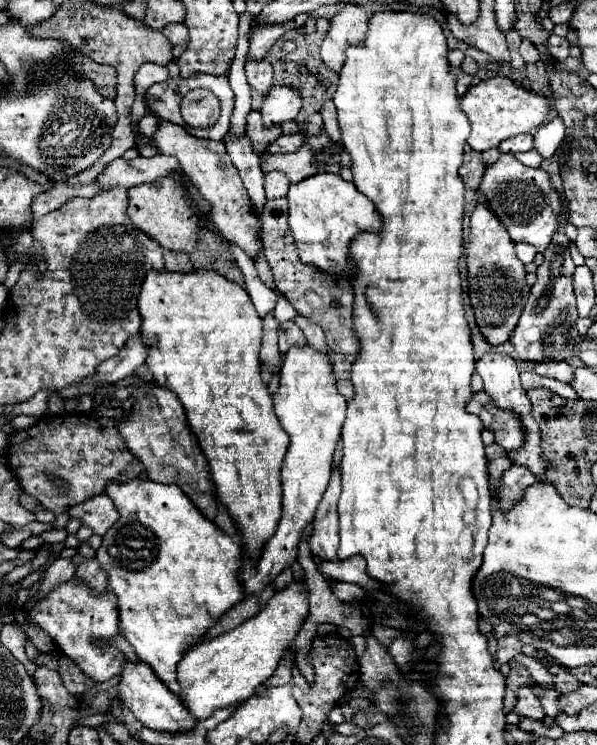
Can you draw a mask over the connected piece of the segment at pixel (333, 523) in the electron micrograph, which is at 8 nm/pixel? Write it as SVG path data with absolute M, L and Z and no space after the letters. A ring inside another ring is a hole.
M334 466L328 490L326 490L318 510L316 510L314 532L312 532L312 538L310 538L310 550L318 558L328 558L328 560L336 558L336 550L338 550L338 542L340 542L336 504L338 504L340 492L342 492L340 468Z

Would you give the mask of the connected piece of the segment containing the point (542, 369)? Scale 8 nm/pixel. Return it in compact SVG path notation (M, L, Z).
M534 362L534 372L560 382L570 382L574 368L568 362Z

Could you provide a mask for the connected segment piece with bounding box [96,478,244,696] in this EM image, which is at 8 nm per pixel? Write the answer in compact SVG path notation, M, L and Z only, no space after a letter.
M110 480L104 490L112 498L120 518L102 536L102 546L96 552L100 568L108 576L106 590L118 598L118 626L126 640L136 650L138 658L154 668L158 678L178 696L174 664L182 654L206 632L212 622L228 608L236 606L244 594L238 584L240 546L226 536L212 520L208 520L176 484L160 484L152 480Z

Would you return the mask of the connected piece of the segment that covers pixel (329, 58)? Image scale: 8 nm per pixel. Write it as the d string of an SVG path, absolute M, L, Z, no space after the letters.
M356 2L346 4L342 12L334 14L334 18L330 18L330 28L322 42L322 60L328 68L332 68L334 72L340 72L342 60L346 58L344 56L346 44L354 44L354 42L362 40L362 36L366 34L368 18L370 16L368 16L366 8Z

